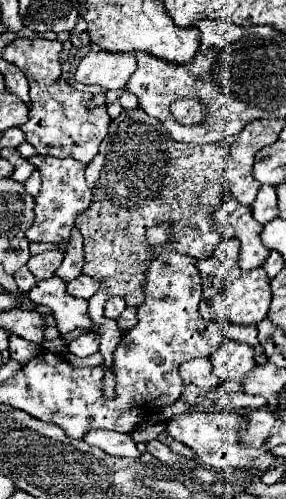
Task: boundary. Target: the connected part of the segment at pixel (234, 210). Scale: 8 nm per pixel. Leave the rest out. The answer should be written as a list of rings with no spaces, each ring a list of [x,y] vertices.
[[[228,200],[212,214],[212,222],[220,228],[224,226],[222,222],[226,222],[228,226],[234,228],[234,236],[240,240],[239,261],[242,256],[242,270],[244,272],[258,268],[268,258],[270,250],[266,250],[264,244],[260,244],[262,224],[258,224],[252,218],[250,206],[244,206],[236,200]]]

